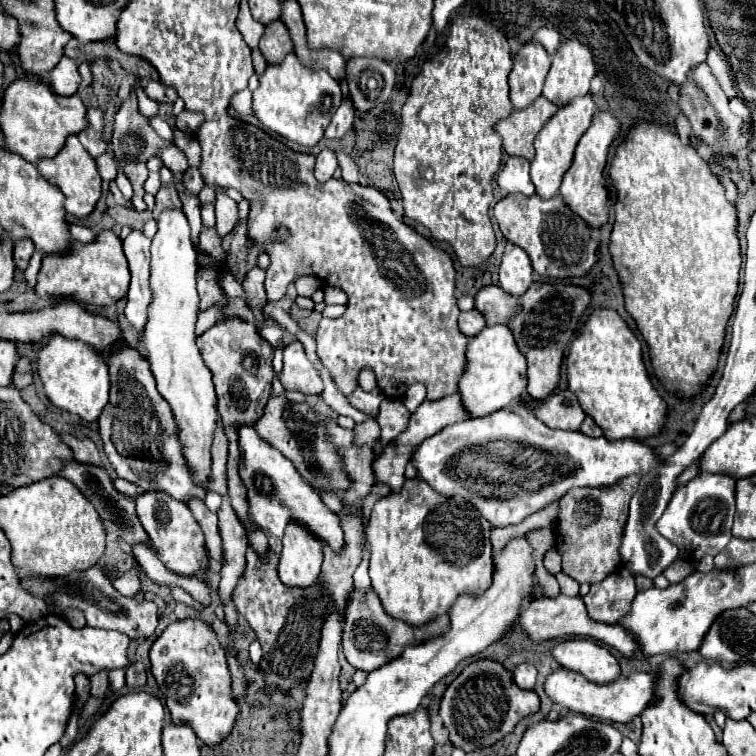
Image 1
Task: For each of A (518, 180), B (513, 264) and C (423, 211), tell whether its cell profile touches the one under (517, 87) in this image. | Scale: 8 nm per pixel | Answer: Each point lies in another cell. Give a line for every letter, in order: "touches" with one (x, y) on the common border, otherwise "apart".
A: apart
B: apart
C: touches (508, 84)

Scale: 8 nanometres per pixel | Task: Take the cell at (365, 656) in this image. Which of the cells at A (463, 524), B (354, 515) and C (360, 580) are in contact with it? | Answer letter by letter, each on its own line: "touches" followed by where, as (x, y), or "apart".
A: touches (402, 619)
B: touches (347, 604)
C: touches (362, 590)

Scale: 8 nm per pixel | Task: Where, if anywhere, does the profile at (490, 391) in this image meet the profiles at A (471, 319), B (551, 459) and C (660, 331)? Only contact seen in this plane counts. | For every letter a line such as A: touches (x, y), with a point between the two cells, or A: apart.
A: touches (479, 332)
B: touches (494, 411)
C: apart

